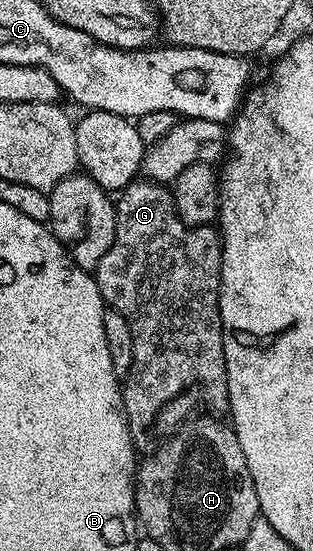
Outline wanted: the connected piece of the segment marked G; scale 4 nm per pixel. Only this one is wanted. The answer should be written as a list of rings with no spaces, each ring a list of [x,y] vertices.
[[[131,181],[117,194],[114,218],[114,242],[104,259],[100,259],[96,280],[103,301],[128,319],[128,331],[132,331],[134,358],[130,373],[121,382],[122,411],[130,424],[135,446],[142,447],[149,441],[157,442],[158,433],[169,434],[181,417],[189,418],[195,412],[193,409],[197,405],[222,411],[230,408],[223,327],[218,314],[222,239],[214,225],[186,225],[181,221],[174,206],[173,192],[161,181]]]

